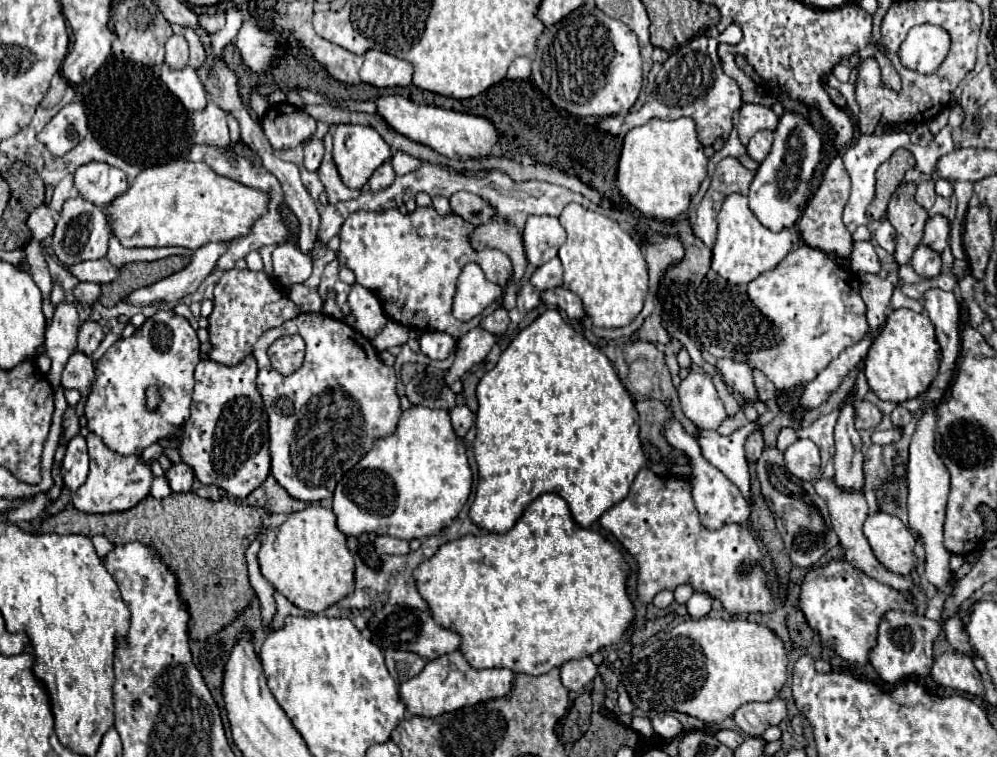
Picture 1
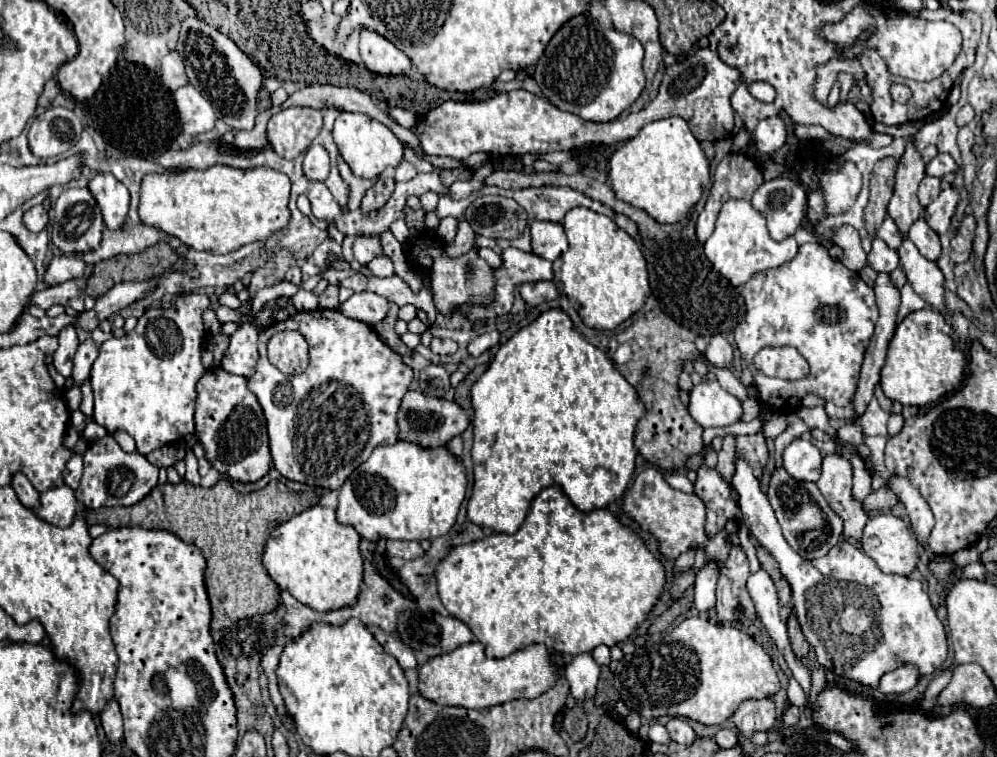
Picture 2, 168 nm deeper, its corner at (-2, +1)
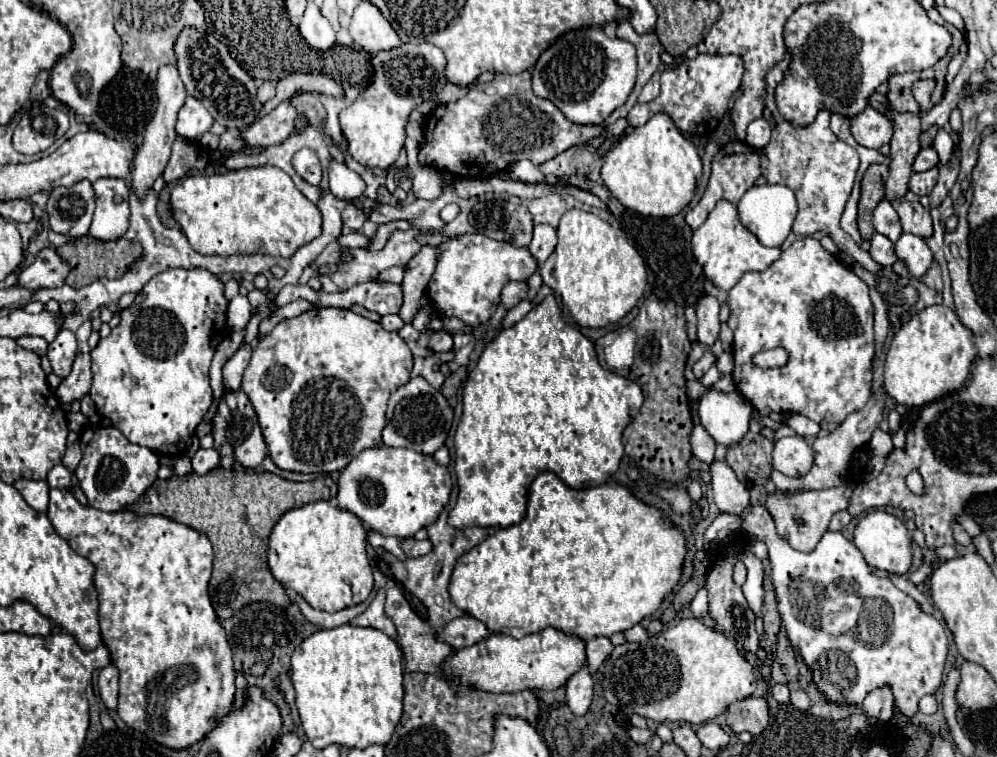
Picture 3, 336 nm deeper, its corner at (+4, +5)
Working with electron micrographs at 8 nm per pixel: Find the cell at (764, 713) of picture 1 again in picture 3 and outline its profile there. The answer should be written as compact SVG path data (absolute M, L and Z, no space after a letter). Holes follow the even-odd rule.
M743 698L727 708L727 726L733 732L749 732L753 736L761 734L769 722L765 698Z

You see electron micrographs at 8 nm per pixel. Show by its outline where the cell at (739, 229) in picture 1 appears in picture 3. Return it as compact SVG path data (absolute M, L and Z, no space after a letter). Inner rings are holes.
M721 200L717 206L711 210L707 220L693 232L691 238L691 252L695 260L703 266L705 276L719 288L729 292L743 274L747 272L757 272L757 270L767 270L779 256L779 248L765 248L741 222L737 214L737 206Z

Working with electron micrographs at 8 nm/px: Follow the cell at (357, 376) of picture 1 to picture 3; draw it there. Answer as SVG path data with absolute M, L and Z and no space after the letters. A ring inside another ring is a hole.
M311 308L311 310L307 310L307 312L303 312L303 314L295 316L295 318L279 322L267 338L259 340L257 348L253 350L251 362L243 372L243 392L249 396L255 412L257 412L265 442L269 446L269 456L273 458L273 462L279 468L291 470L291 472L317 472L317 474L323 472L323 474L329 474L329 472L337 472L337 470L345 468L361 450L383 446L381 430L385 426L387 400L389 400L391 392L395 392L401 384L409 382L411 366L413 366L411 350L409 350L409 346L405 344L405 340L397 332L387 332L387 330L383 330L379 326L379 322L371 322L371 320L351 312L351 310L343 310L343 308Z

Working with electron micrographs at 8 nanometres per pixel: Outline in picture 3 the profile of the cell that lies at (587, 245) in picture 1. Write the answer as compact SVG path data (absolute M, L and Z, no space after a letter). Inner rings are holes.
M573 208L569 212L563 214L559 228L559 244L555 248L555 252L545 260L541 268L541 276L543 282L547 286L551 286L555 292L559 292L563 306L569 310L573 322L577 322L583 328L603 328L611 322L619 322L643 296L643 288L647 284L647 272L645 272L645 264L643 258L639 256L639 252L627 242L627 236L613 228L609 222L601 220L599 216Z

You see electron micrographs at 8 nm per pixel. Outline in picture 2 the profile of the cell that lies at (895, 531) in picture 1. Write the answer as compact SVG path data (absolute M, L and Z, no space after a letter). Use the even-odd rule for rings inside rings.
M879 512L877 516L869 518L863 530L863 538L861 538L863 552L871 556L883 572L903 574L903 576L909 576L917 566L917 560L919 560L917 546L919 542L913 538L913 530L909 528L909 524L889 512Z

